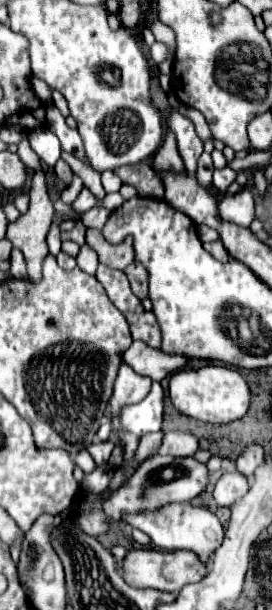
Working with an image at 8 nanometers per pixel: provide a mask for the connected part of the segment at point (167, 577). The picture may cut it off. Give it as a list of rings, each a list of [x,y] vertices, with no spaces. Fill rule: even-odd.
[[[138,548],[138,550],[128,550],[124,560],[122,560],[122,576],[130,586],[136,588],[154,588],[162,592],[178,592],[186,584],[200,582],[206,576],[206,564],[200,562],[200,558],[188,550],[182,552],[162,552],[162,550],[148,550],[148,548]]]

